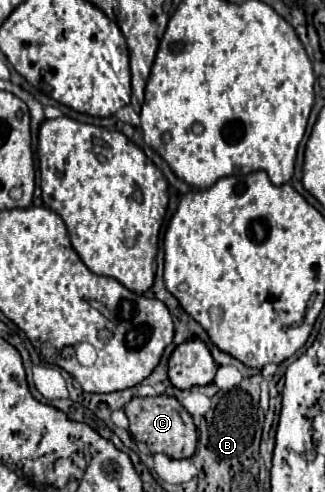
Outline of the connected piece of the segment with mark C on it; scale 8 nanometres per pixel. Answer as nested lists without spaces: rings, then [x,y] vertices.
[[[156,395],[156,397],[134,397],[124,407],[130,427],[128,431],[136,441],[146,443],[150,453],[164,453],[172,459],[188,459],[194,455],[196,449],[196,425],[190,417],[190,413],[180,405],[176,397],[168,395]]]

